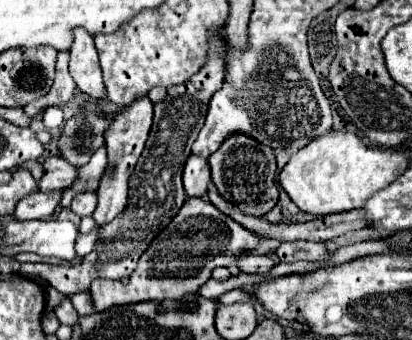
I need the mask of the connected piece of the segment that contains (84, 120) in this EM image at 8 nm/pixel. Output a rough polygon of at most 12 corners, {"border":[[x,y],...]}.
{"border":[[80,111],[66,121],[60,155],[76,167],[104,145],[110,119]]}

